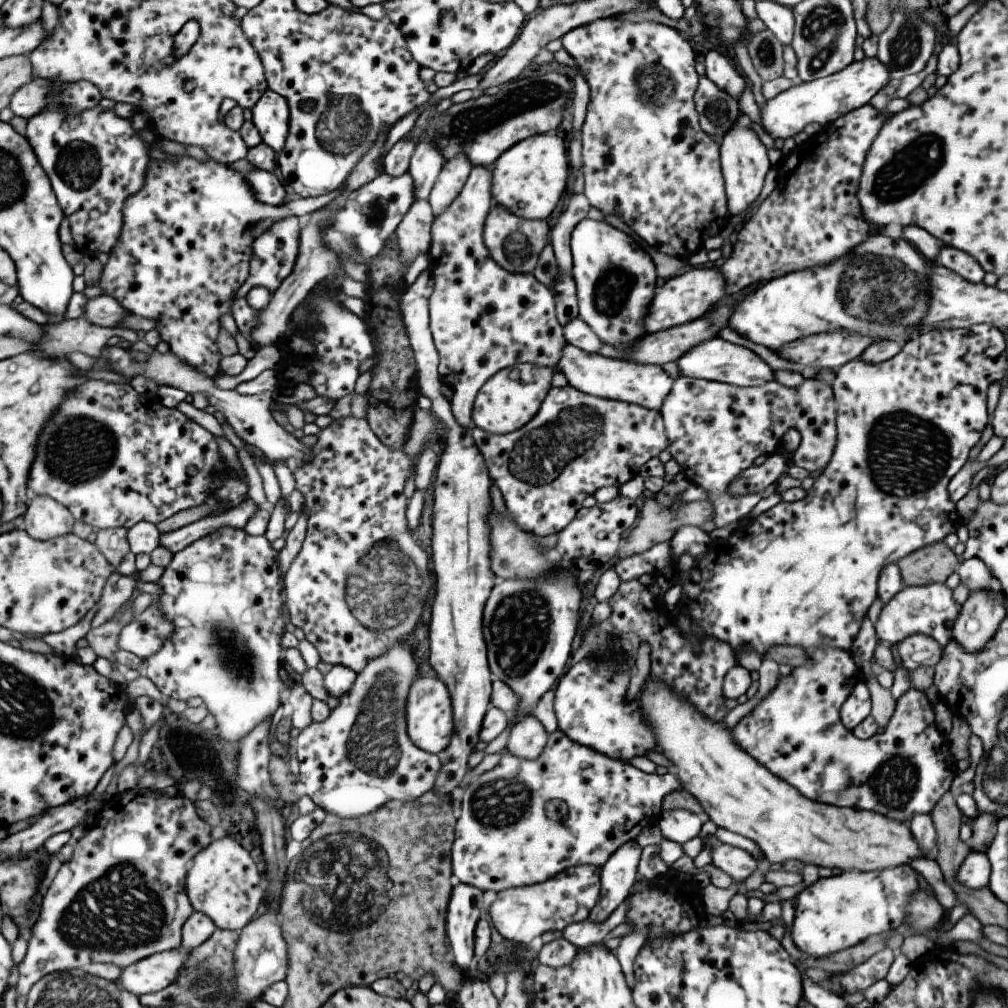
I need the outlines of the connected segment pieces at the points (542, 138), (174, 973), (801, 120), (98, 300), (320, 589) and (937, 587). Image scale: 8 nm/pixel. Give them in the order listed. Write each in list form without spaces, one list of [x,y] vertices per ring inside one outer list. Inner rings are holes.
[[[551,131],[550,134],[529,136],[503,152],[492,166],[493,202],[523,219],[548,218],[567,188],[569,157],[568,146],[564,143]]]
[[[180,946],[178,949],[151,954],[128,965],[116,982],[139,998],[146,993],[161,991],[176,980],[190,953]]]
[[[865,56],[861,61],[852,61],[840,72],[815,81],[800,82],[767,101],[766,106],[760,108],[762,128],[772,138],[785,140],[804,130],[804,126],[810,122],[819,122],[825,126],[840,116],[868,104],[870,99],[889,82],[890,72],[886,65],[880,62],[878,57]]]
[[[102,293],[87,300],[81,317],[101,327],[118,327],[123,316],[128,313],[130,312],[119,305],[112,296]]]
[[[353,415],[334,419],[326,428],[321,429],[315,445],[311,447],[311,457],[307,461],[298,462],[293,473],[295,489],[304,496],[305,509],[308,514],[307,531],[298,556],[291,562],[289,571],[283,576],[284,601],[288,605],[291,622],[304,632],[305,639],[318,650],[321,660],[328,664],[344,665],[351,668],[356,674],[364,665],[383,655],[393,644],[402,641],[407,634],[414,630],[414,626],[421,618],[425,600],[434,596],[434,571],[430,568],[430,552],[425,552],[418,543],[416,537],[409,533],[405,517],[409,500],[404,495],[404,484],[409,478],[408,471],[413,469],[411,458],[402,449],[388,448],[372,432],[365,418],[356,418]]]
[[[930,583],[924,586],[904,587],[892,600],[888,601],[888,604],[883,606],[880,612],[878,622],[876,622],[875,629],[877,636],[881,638],[887,645],[894,645],[901,643],[906,637],[910,635],[917,635],[922,633],[923,635],[931,636],[936,642],[939,642],[940,646],[944,648],[953,638],[951,632],[954,628],[954,623],[960,616],[960,611],[963,605],[956,602],[953,597],[953,590],[950,589],[946,583]]]

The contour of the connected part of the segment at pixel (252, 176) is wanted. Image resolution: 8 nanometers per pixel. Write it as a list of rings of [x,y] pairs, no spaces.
[[[254,169],[245,175],[254,191],[255,197],[264,204],[282,207],[288,204],[286,194],[288,189],[276,171]]]

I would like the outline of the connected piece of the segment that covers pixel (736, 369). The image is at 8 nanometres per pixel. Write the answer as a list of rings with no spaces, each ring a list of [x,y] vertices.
[[[721,337],[702,342],[692,347],[677,360],[680,374],[709,381],[720,381],[737,387],[759,387],[775,380],[775,370],[754,351],[730,343]]]

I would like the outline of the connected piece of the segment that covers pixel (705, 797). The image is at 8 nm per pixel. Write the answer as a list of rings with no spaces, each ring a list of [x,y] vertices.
[[[650,682],[646,684],[646,688],[642,690],[640,694],[640,706],[642,706],[642,712],[644,716],[648,718],[648,722],[652,724],[654,732],[656,732],[656,740],[658,740],[658,752],[664,754],[669,760],[674,762],[675,766],[672,767],[674,774],[679,776],[682,786],[691,795],[694,795],[702,805],[704,813],[708,818],[712,819],[719,827],[725,828],[726,830],[735,832],[736,834],[745,836],[748,840],[755,842],[771,865],[783,864],[788,859],[796,859],[806,864],[814,864],[819,866],[828,866],[828,868],[840,868],[840,870],[858,870],[864,871],[883,871],[884,869],[893,869],[899,866],[910,866],[914,859],[920,859],[923,856],[920,845],[916,842],[913,837],[911,830],[909,829],[908,823],[899,821],[896,819],[886,818],[883,814],[877,812],[866,812],[866,810],[854,810],[854,808],[836,808],[836,806],[828,806],[828,804],[818,804],[818,801],[810,800],[806,798],[801,792],[798,792],[791,784],[788,784],[785,780],[774,776],[773,772],[770,772],[762,763],[754,760],[745,750],[742,750],[734,741],[731,729],[726,730],[722,728],[723,721],[720,723],[712,722],[707,719],[705,715],[699,713],[697,709],[685,700],[680,700],[670,688],[666,688],[664,684],[656,684],[656,682]]]

